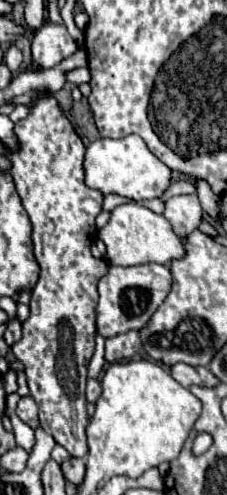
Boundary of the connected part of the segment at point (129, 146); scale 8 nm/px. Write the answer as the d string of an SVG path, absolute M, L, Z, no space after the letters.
M127 135L123 139L97 139L89 143L85 151L85 183L103 195L121 195L135 203L157 199L169 187L171 171L163 165L143 143L139 135Z

